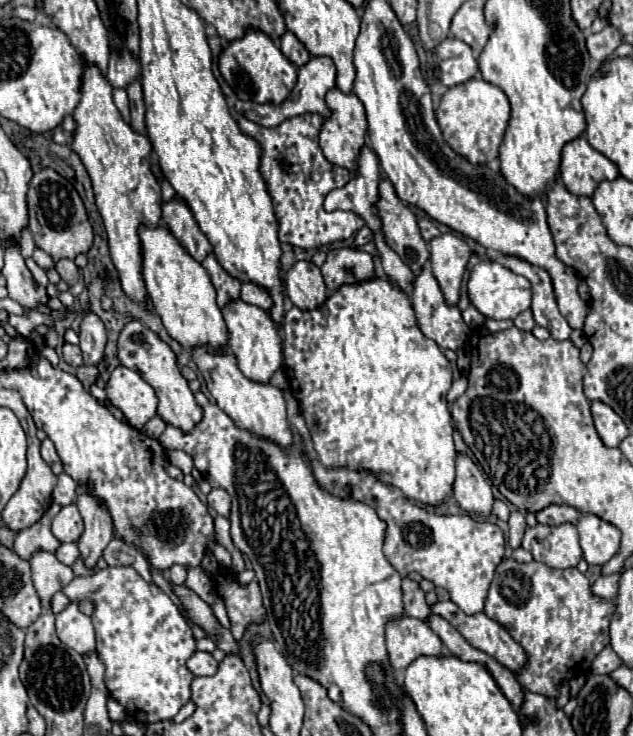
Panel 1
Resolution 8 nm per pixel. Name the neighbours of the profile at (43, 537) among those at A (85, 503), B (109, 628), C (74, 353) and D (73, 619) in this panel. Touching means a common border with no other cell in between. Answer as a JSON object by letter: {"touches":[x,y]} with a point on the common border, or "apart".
{"A":"apart","B":"apart","C":"apart","D":"apart"}

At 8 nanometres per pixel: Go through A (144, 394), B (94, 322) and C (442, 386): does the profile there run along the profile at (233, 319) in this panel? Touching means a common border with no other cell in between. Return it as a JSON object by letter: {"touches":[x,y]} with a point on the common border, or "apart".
{"A":"apart","B":"apart","C":{"touches":[282,345]}}

